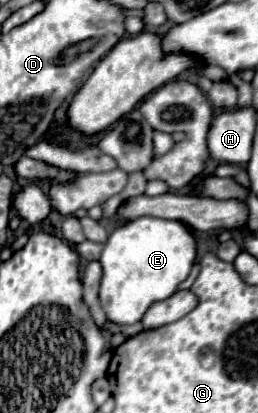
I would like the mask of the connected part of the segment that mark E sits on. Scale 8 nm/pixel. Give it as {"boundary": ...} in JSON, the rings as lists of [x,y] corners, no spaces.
{"boundary":[[[142,216],[142,218],[136,218],[132,222],[118,226],[108,236],[102,256],[100,256],[100,264],[104,270],[102,284],[100,284],[100,302],[102,302],[102,308],[108,316],[108,320],[112,320],[116,324],[138,322],[154,302],[166,300],[176,292],[178,284],[188,278],[194,262],[196,262],[196,240],[184,222]]]}

